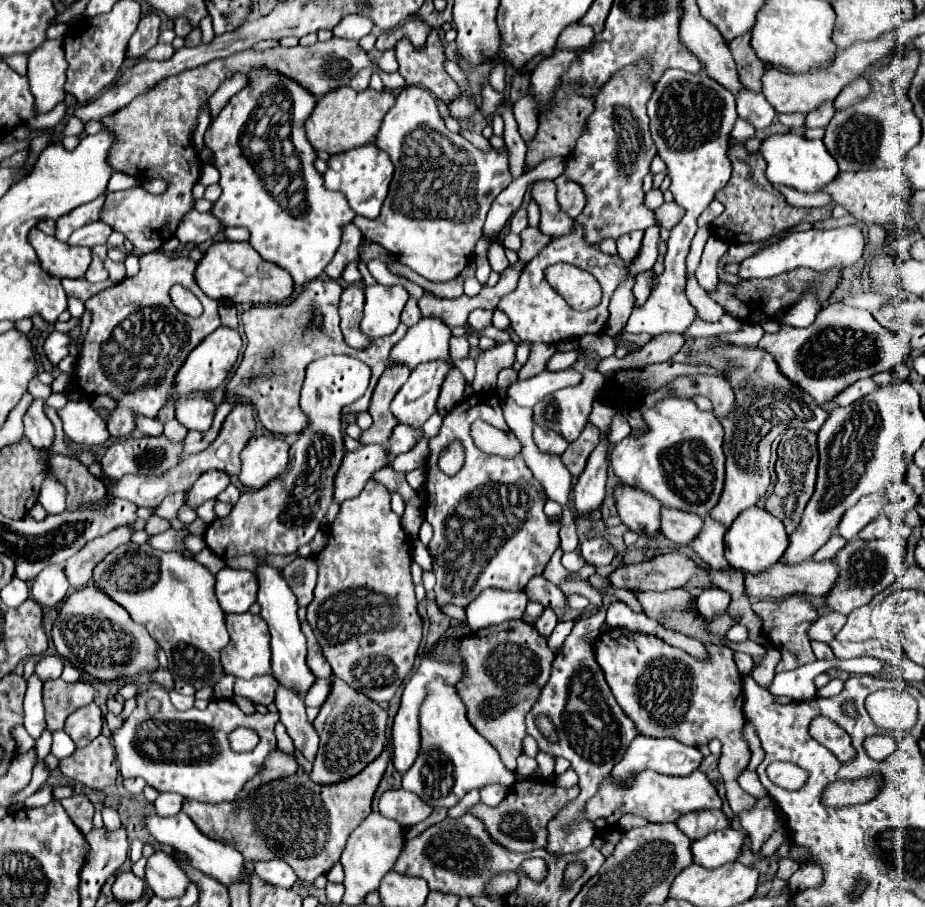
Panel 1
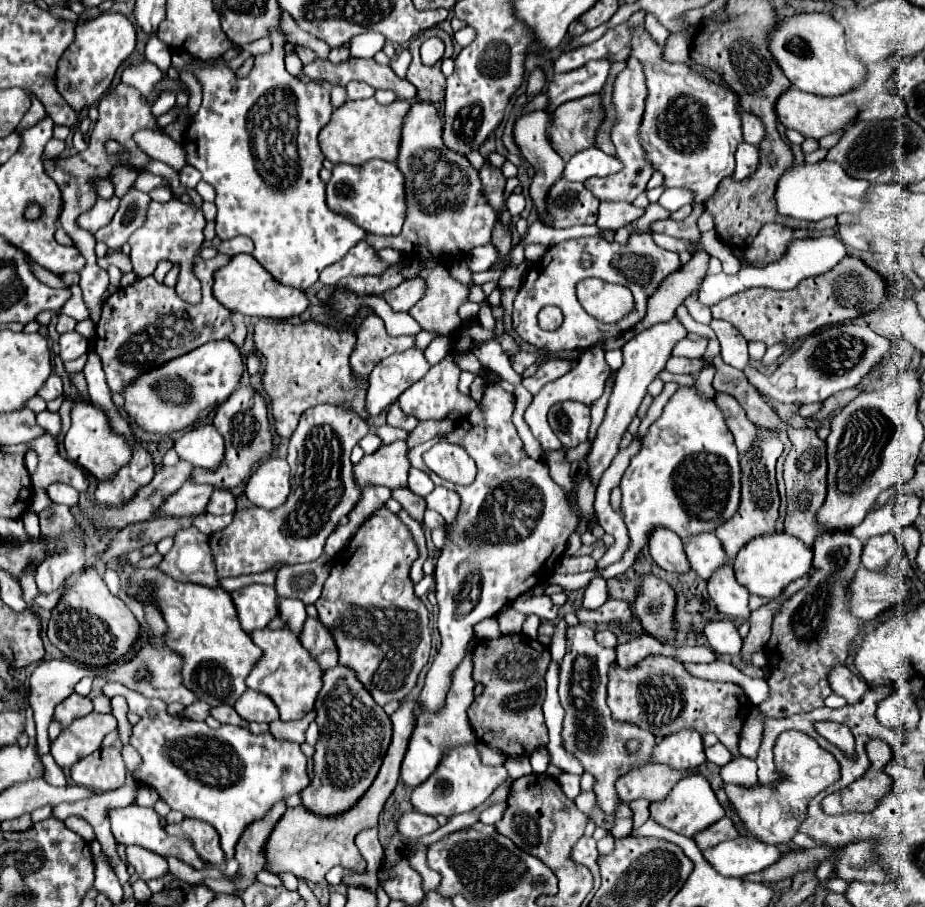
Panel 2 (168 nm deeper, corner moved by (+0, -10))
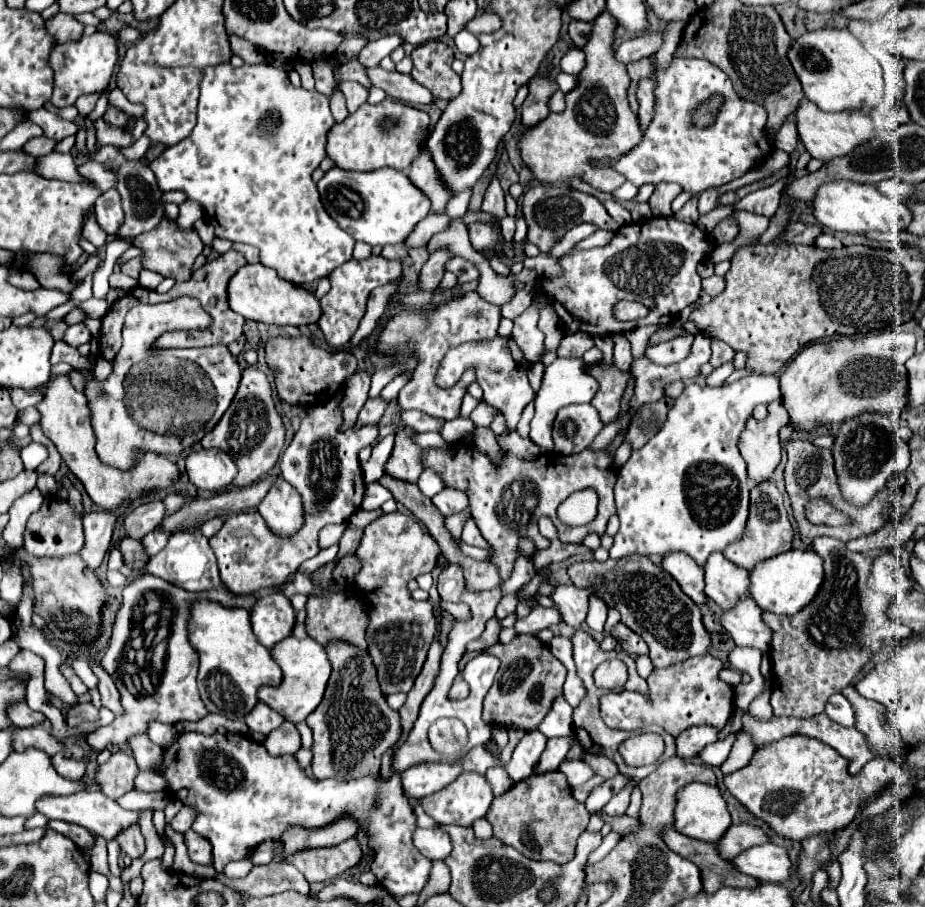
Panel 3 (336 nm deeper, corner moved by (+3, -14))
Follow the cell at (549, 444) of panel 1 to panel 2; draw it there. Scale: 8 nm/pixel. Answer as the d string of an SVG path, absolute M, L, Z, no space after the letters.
M595 346L595 348L591 348L591 350L581 352L579 362L577 362L577 366L575 366L573 370L569 370L565 376L561 376L561 378L557 378L557 380L553 380L553 382L545 384L545 386L541 388L541 392L533 396L531 406L525 410L525 422L529 424L533 436L539 440L539 444L541 444L541 448L543 448L545 452L547 452L547 450L559 450L559 448L563 448L561 442L559 442L559 438L551 432L551 428L549 428L549 424L547 424L547 410L549 410L555 402L563 402L563 400L577 400L577 402L583 402L583 404L591 406L593 402L597 402L597 400L603 396L605 380L609 378L609 374L611 374L611 368L609 368L609 364L605 362L605 350L599 348L599 346Z

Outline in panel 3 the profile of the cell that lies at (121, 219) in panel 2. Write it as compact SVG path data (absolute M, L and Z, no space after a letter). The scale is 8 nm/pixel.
M102 146L96 154L94 154L94 160L96 162L102 162L106 164L108 168L114 168L118 172L118 192L122 196L122 204L124 204L124 214L126 214L126 220L122 224L122 228L118 230L118 236L120 238L126 238L126 240L132 240L134 236L142 234L142 232L148 232L152 228L156 228L160 224L160 220L164 218L164 202L162 202L162 190L156 186L156 176L152 174L150 166L144 164L144 162L132 162L132 160L126 160L116 146Z

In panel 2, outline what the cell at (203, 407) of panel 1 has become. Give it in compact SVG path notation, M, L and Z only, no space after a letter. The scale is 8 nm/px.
M201 424L189 430L175 442L175 450L181 460L201 468L217 468L225 452L223 438L213 424Z

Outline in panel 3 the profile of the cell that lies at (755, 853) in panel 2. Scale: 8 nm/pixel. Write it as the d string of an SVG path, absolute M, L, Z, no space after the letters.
M776 844L752 846L732 862L736 870L754 876L760 882L784 882L792 876L792 862L788 858L788 852Z

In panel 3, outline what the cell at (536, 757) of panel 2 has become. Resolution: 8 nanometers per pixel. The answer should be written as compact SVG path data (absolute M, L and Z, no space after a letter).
M574 734L562 736L562 738L550 738L548 740L548 746L542 752L540 762L538 762L540 774L542 772L548 772L548 770L556 770L560 766L560 762L564 760L564 756L568 754L568 750L572 746L572 738L574 738Z

